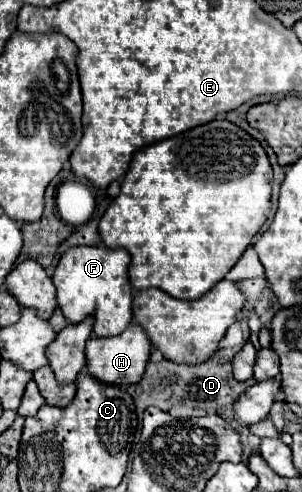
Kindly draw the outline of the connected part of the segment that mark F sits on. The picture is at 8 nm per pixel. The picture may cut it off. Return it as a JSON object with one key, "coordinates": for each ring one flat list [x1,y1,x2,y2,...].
{"coordinates":[[71,247,63,253,53,283,57,287,57,301,69,323,79,323,87,315,95,317,95,335,107,337,121,333,133,321,133,287,129,281,131,257,125,249,107,247]]}

